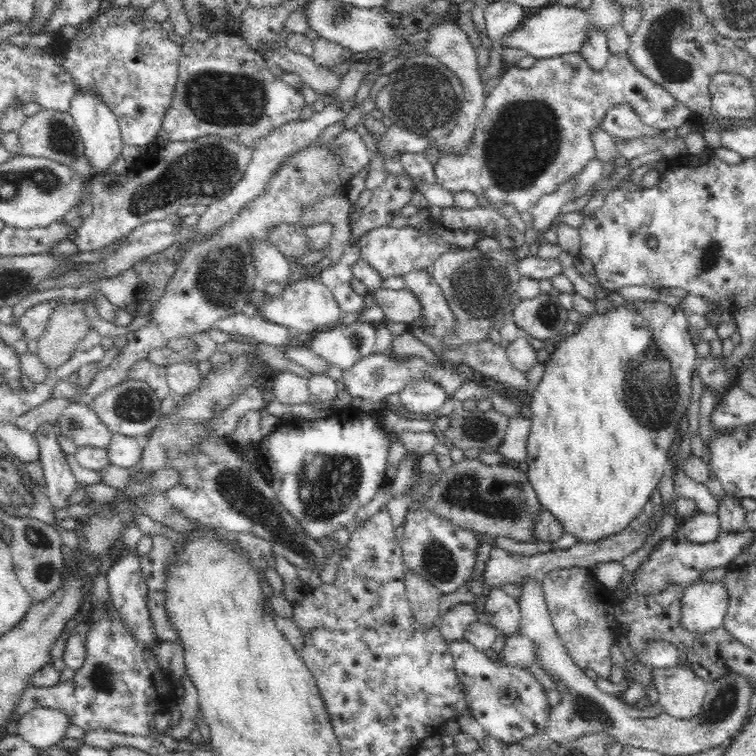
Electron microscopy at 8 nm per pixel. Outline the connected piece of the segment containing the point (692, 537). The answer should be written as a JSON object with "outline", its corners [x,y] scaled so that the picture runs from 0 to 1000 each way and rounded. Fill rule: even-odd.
{"outline":[[[925,677],[898,689],[894,704],[921,720],[942,717],[954,704],[951,683],[948,679]]]}

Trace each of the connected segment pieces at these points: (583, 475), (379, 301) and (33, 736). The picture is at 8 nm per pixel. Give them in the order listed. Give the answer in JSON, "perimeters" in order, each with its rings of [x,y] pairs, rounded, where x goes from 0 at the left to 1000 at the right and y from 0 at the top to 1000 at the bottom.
{"perimeters":[[[[841,398],[843,409],[828,409],[825,406],[817,406],[813,411],[807,411],[800,415],[791,415],[788,411],[783,418],[772,418],[770,423],[767,423],[769,437],[765,442],[758,442],[754,444],[747,444],[743,447],[742,452],[735,455],[735,464],[729,471],[726,480],[724,481],[724,488],[718,495],[717,503],[706,512],[702,513],[701,520],[704,521],[702,526],[702,565],[701,571],[697,579],[697,614],[698,614],[698,624],[694,627],[698,630],[698,636],[701,638],[702,646],[710,653],[714,672],[724,675],[730,683],[735,684],[735,688],[743,694],[745,704],[749,706],[757,706],[759,709],[762,717],[765,718],[778,718],[780,717],[791,717],[791,714],[796,714],[802,712],[802,709],[812,709],[817,706],[817,704],[823,704],[832,698],[832,693],[844,683],[854,669],[860,656],[862,656],[862,651],[868,649],[870,646],[870,639],[876,635],[880,626],[882,626],[885,620],[885,610],[882,608],[882,601],[885,595],[885,590],[889,585],[889,581],[896,575],[899,554],[903,548],[907,548],[907,538],[911,534],[911,524],[913,524],[913,492],[921,479],[923,480],[926,476],[919,467],[919,456],[915,454],[913,444],[909,438],[914,433],[907,426],[907,414],[899,411],[899,409],[892,409],[881,401],[874,401],[872,398]]],[[[505,378],[487,384],[485,389],[493,392],[493,402],[505,410],[508,425],[517,423],[541,430],[557,411],[553,396],[537,381],[519,384]]],[[[48,934],[33,944],[21,963],[30,979],[37,979],[48,991],[61,993],[87,976],[93,960],[94,954],[87,942]]]]}

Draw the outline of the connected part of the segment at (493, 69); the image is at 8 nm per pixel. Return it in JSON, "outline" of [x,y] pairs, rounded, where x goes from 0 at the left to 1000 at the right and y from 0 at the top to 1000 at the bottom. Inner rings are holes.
{"outline":[[[656,1],[640,9],[639,17],[644,48],[649,58],[647,86],[640,93],[635,93],[635,104],[639,111],[643,111],[644,104],[661,98],[664,69],[668,65],[664,53],[685,36],[693,21],[693,9],[681,4]]]}

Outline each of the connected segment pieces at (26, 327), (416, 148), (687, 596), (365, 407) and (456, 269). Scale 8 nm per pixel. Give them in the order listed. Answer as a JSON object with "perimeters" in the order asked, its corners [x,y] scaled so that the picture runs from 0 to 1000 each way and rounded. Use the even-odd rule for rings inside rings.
{"perimeters":[[[[74,398],[54,399],[45,402],[32,410],[32,414],[21,423],[15,426],[15,431],[26,435],[32,439],[33,454],[50,451],[53,444],[57,444],[61,431],[63,431],[63,422],[67,419],[70,405]]],[[[520,164],[508,171],[499,192],[505,201],[509,201],[511,209],[516,209],[526,208],[533,201],[558,202],[563,196],[573,193],[574,187],[563,179],[556,179]]],[[[923,767],[906,778],[899,798],[899,828],[918,841],[956,828],[963,787],[956,767],[944,771]]],[[[513,466],[488,468],[479,476],[474,476],[466,487],[455,489],[452,496],[462,513],[462,520],[467,521],[467,532],[463,537],[487,545],[505,542],[507,537],[503,536],[503,529],[508,524],[530,519],[542,505],[558,503],[558,500],[560,503],[570,503],[577,511],[583,511],[590,517],[593,526],[598,526],[608,511],[622,505],[622,500],[614,492],[607,492],[604,488],[597,487],[595,483],[585,483],[578,479],[569,480],[562,474],[552,471],[524,475]]],[[[627,329],[594,332],[579,341],[567,360],[595,409],[601,434],[585,444],[585,459],[606,464],[611,458],[648,450],[651,437],[661,421],[675,422],[681,402],[690,394],[685,389],[689,364],[673,333],[636,333]]]]}

